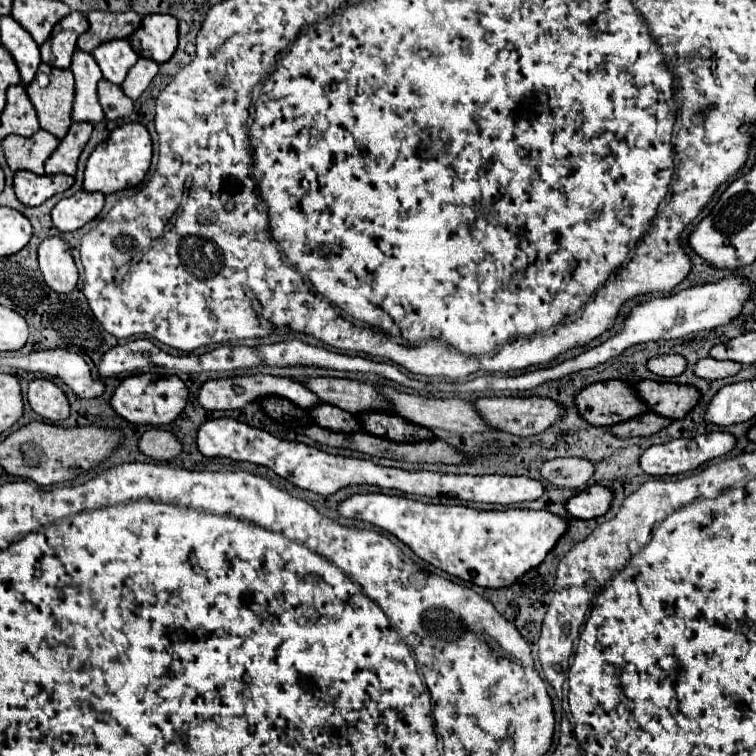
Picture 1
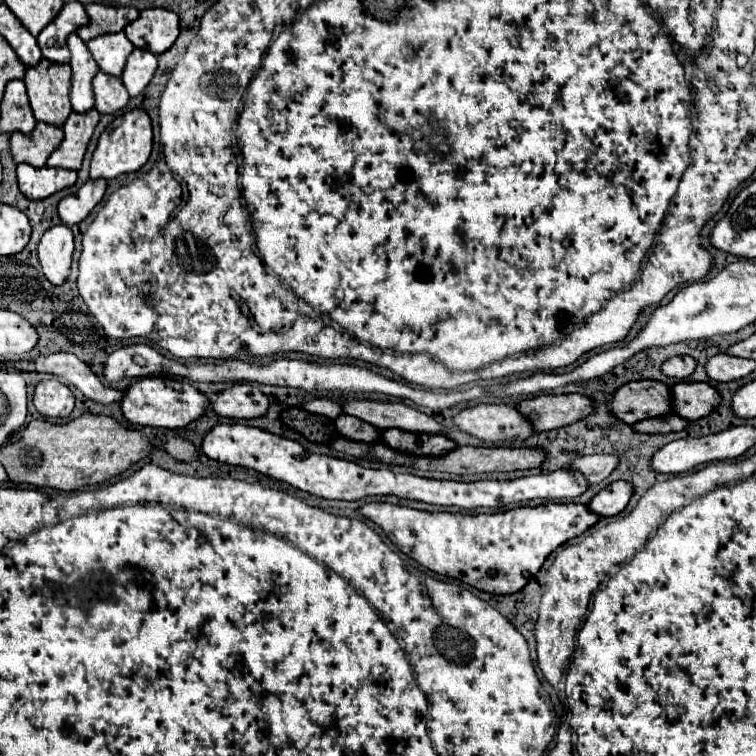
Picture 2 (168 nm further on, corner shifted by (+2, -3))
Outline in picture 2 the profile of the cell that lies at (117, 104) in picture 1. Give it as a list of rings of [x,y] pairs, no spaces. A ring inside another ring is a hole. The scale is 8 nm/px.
[[[99,71],[93,77],[93,95],[95,95],[95,109],[99,113],[115,113],[123,109],[129,101],[129,93],[121,77],[113,77],[103,71]]]

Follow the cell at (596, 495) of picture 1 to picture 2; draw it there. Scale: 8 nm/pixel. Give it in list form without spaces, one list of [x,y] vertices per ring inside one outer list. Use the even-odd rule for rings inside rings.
[[[615,481],[593,497],[593,501],[589,503],[589,509],[593,513],[599,513],[601,517],[619,515],[627,507],[631,495],[633,495],[633,483]]]

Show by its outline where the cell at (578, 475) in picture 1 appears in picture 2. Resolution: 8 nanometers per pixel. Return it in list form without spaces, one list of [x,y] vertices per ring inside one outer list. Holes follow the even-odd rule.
[[[601,453],[601,455],[589,455],[589,457],[575,459],[573,469],[581,471],[589,479],[589,483],[593,485],[593,483],[599,483],[599,481],[607,479],[617,465],[619,465],[619,457],[617,455]]]

